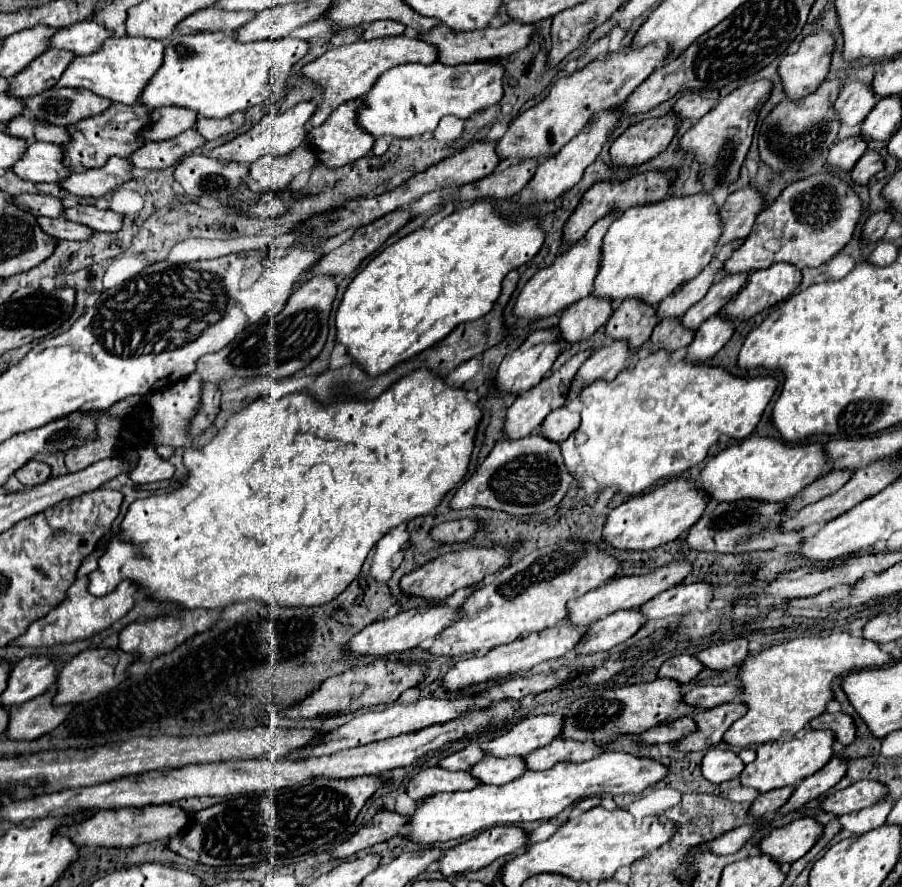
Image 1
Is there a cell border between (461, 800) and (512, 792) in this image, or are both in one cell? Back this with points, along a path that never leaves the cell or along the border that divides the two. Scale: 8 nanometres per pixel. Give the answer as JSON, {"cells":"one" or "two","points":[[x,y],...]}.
{"cells":"one","points":[[487,799]]}

